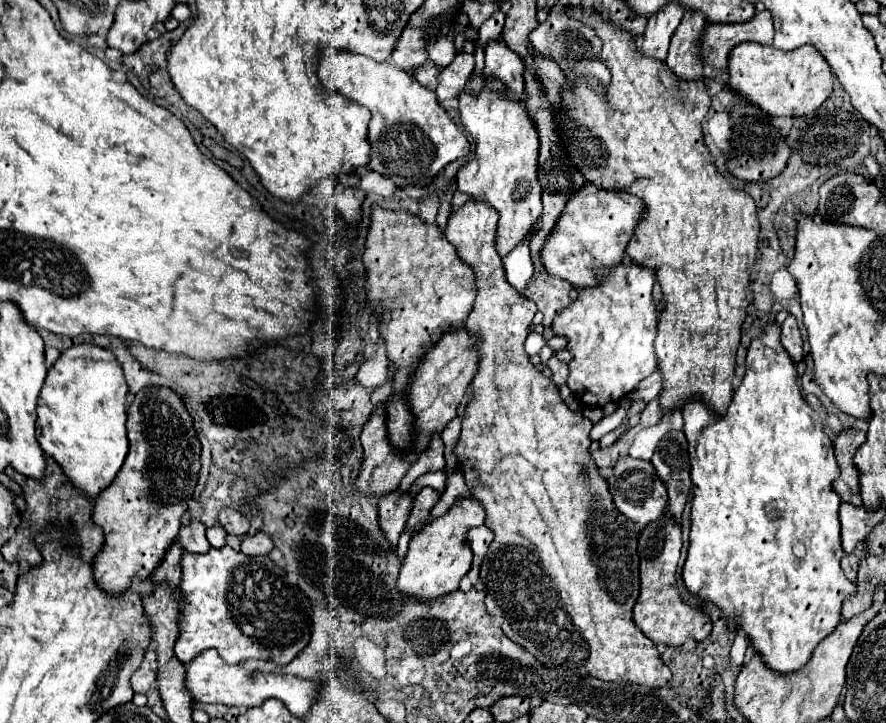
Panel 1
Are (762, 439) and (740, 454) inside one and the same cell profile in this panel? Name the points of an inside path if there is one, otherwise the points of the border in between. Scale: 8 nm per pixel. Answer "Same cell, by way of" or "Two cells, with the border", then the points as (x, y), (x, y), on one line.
Same cell, by way of (759, 438)

